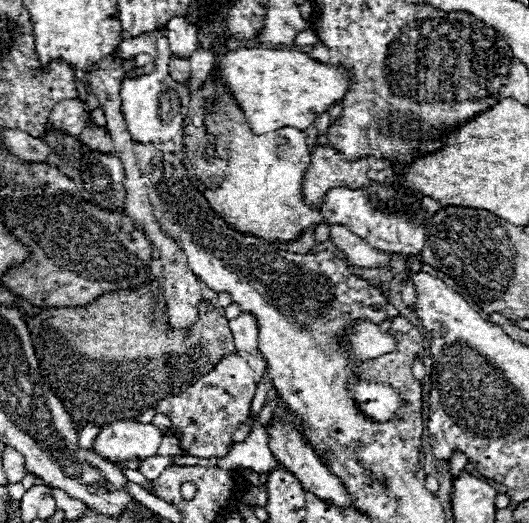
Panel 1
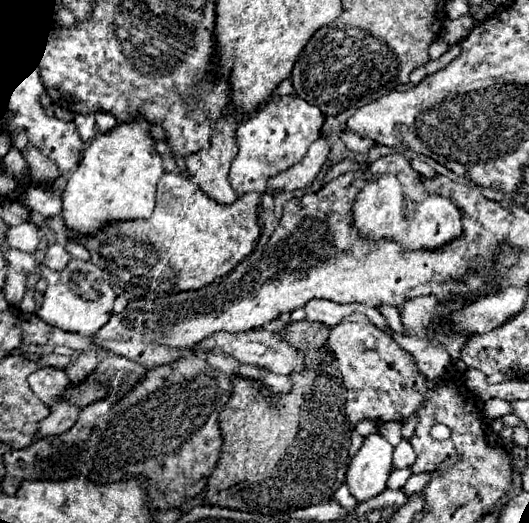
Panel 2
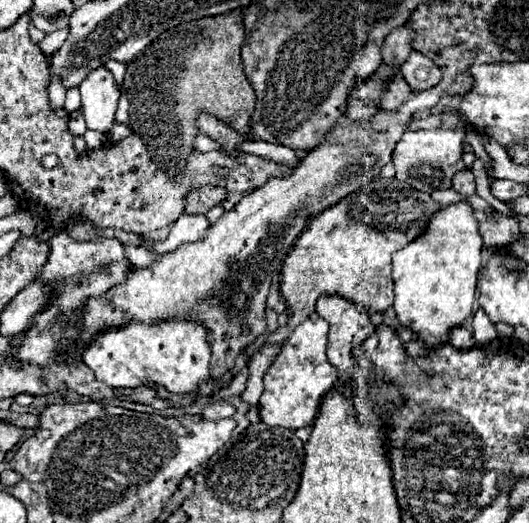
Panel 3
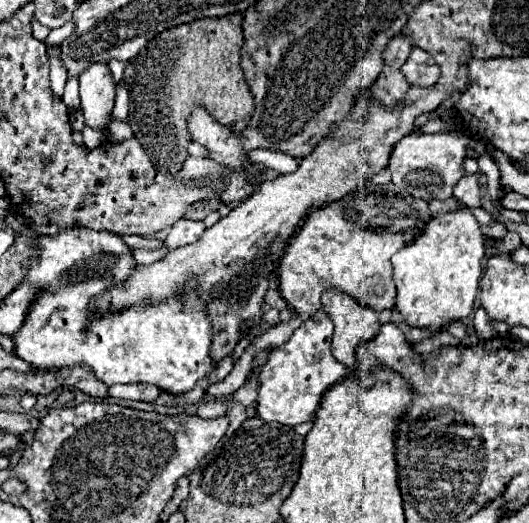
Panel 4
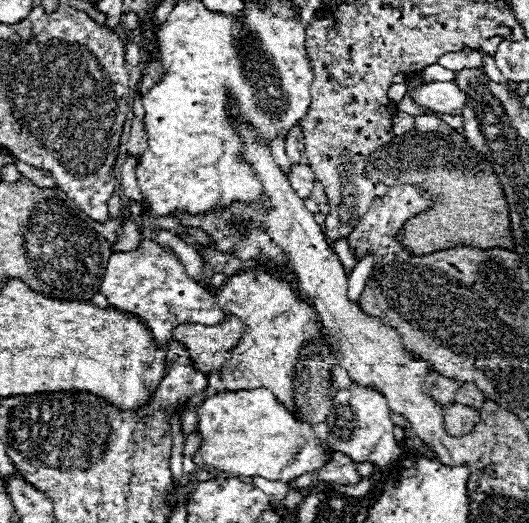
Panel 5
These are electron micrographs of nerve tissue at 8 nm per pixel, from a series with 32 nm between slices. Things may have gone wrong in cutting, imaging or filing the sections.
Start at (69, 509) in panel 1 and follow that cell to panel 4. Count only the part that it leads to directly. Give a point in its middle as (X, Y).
(59, 35)

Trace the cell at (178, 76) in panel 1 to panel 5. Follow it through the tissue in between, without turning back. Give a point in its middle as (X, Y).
(341, 471)

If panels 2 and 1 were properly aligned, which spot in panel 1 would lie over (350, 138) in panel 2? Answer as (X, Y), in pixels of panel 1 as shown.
(412, 284)

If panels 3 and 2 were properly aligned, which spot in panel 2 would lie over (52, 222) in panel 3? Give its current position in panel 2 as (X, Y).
(455, 375)

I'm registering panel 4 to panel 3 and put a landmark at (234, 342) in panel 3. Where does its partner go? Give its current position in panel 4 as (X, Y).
(232, 336)

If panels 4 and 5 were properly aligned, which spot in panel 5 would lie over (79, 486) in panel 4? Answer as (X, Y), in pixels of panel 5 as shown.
(47, 70)

